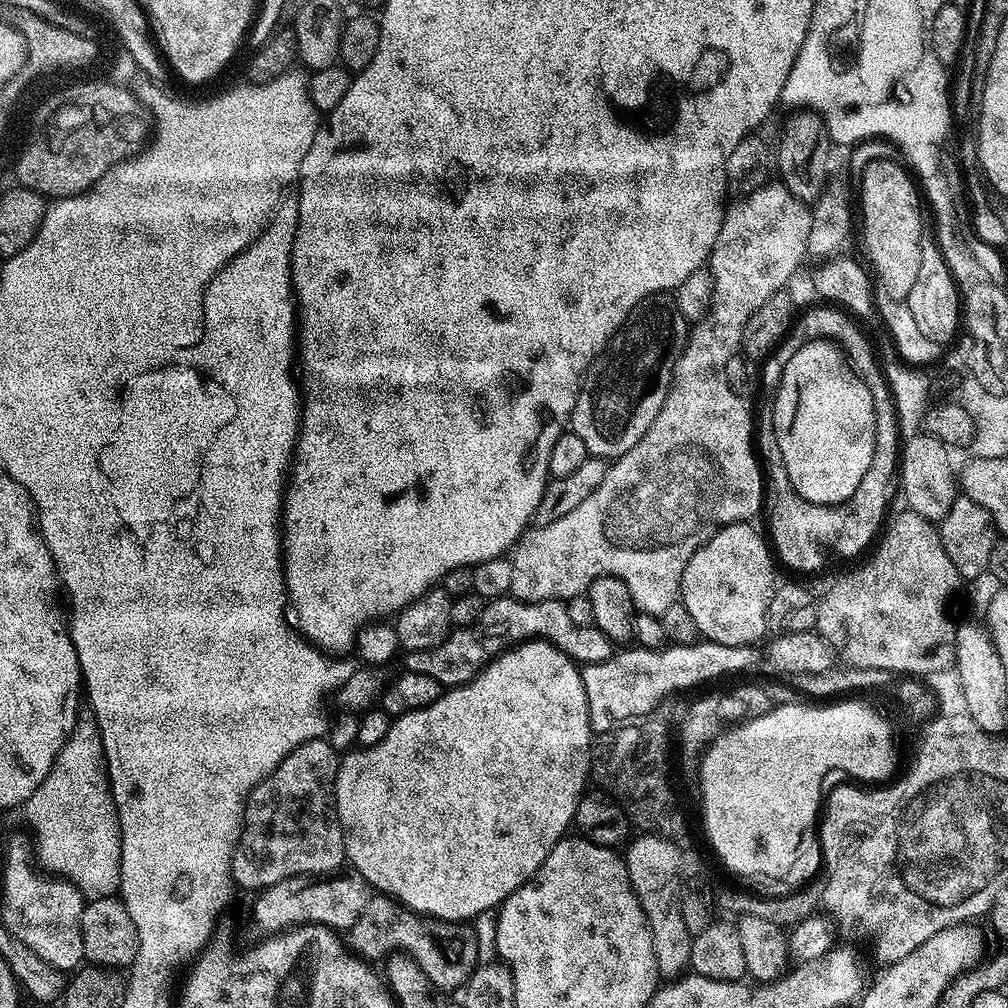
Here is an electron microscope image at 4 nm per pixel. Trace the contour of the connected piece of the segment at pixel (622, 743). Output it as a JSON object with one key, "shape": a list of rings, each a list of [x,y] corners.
{"shape":[[[670,695],[657,706],[637,730],[637,725],[621,725],[608,733],[599,733],[592,741],[589,756],[591,779],[601,791],[618,801],[624,812],[635,825],[657,832],[676,843],[685,842],[690,836],[690,828],[683,812],[678,808],[678,800],[670,782],[668,748],[670,734],[687,707],[687,699]]]}

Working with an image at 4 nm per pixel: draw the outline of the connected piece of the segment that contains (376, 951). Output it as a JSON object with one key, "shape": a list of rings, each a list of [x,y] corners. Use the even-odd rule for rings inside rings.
{"shape":[[[374,894],[370,902],[366,902],[366,910],[362,910],[358,922],[354,922],[354,926],[350,929],[350,936],[352,936],[352,946],[357,954],[365,956],[368,960],[380,962],[389,954],[399,950],[412,956],[414,962],[422,966],[436,989],[460,990],[463,989],[465,981],[468,980],[475,967],[476,946],[475,943],[468,943],[468,946],[461,950],[458,962],[450,962],[443,953],[444,947],[448,944],[443,932],[448,932],[451,928],[454,928],[453,921],[440,920],[437,916],[424,916],[420,912],[404,907],[401,903],[399,906],[394,906],[391,896]],[[386,904],[390,906],[388,910],[386,910]]]}

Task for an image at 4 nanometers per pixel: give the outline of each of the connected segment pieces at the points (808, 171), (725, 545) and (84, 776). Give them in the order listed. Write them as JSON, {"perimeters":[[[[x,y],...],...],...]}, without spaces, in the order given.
{"perimeters":[[[[796,110],[780,132],[780,145],[774,148],[774,168],[780,171],[779,183],[784,185],[794,198],[805,202],[816,201],[829,181],[828,155],[834,151],[832,137],[820,115],[811,110]]],[[[748,522],[726,525],[714,534],[714,538],[710,538],[710,542],[706,542],[696,551],[690,562],[686,562],[686,570],[680,583],[679,599],[686,606],[686,610],[690,610],[690,618],[694,618],[696,631],[705,641],[722,646],[747,648],[755,645],[757,643],[755,640],[763,641],[768,632],[770,598],[778,587],[777,565],[774,563],[769,541],[765,537],[763,540],[751,528],[752,526]]],[[[84,714],[76,721],[76,729],[70,734],[70,738],[62,746],[62,750],[58,754],[58,758],[54,762],[54,766],[50,770],[50,774],[46,774],[46,778],[42,782],[42,786],[38,786],[38,790],[34,790],[34,794],[30,794],[30,798],[22,805],[22,813],[28,819],[28,824],[32,827],[32,836],[36,839],[36,848],[34,844],[34,856],[40,859],[39,867],[45,873],[51,874],[53,877],[67,880],[68,883],[80,889],[88,900],[97,900],[98,898],[106,898],[107,896],[116,896],[120,890],[120,855],[122,854],[122,846],[120,845],[120,819],[116,813],[116,804],[112,801],[112,786],[108,783],[108,761],[104,758],[104,747],[102,746],[102,738],[100,737],[100,729],[96,727],[96,721],[91,715]]]]}

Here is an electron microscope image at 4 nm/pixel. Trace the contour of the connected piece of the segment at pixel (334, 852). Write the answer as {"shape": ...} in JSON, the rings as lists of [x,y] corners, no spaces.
{"shape":[[[321,738],[311,740],[310,742],[302,742],[302,746],[298,746],[298,750],[294,750],[289,756],[273,770],[270,775],[265,778],[252,793],[249,794],[248,800],[244,803],[244,823],[241,826],[240,837],[237,838],[237,846],[233,852],[232,858],[232,879],[237,885],[241,884],[244,888],[256,888],[255,890],[263,890],[269,888],[271,884],[282,882],[282,878],[290,878],[298,874],[310,874],[313,878],[323,877],[325,874],[332,874],[337,871],[336,868],[341,863],[345,863],[344,855],[344,831],[340,825],[340,819],[336,813],[336,771],[340,765],[340,756],[337,749],[331,748],[327,739]]]}

